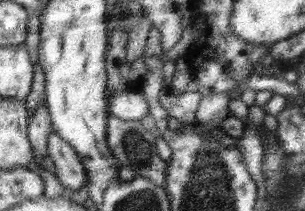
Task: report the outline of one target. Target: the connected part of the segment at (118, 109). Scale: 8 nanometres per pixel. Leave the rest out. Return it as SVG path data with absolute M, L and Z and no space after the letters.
M105 89L107 113L123 120L139 120L149 115L149 103L143 93L109 93Z

